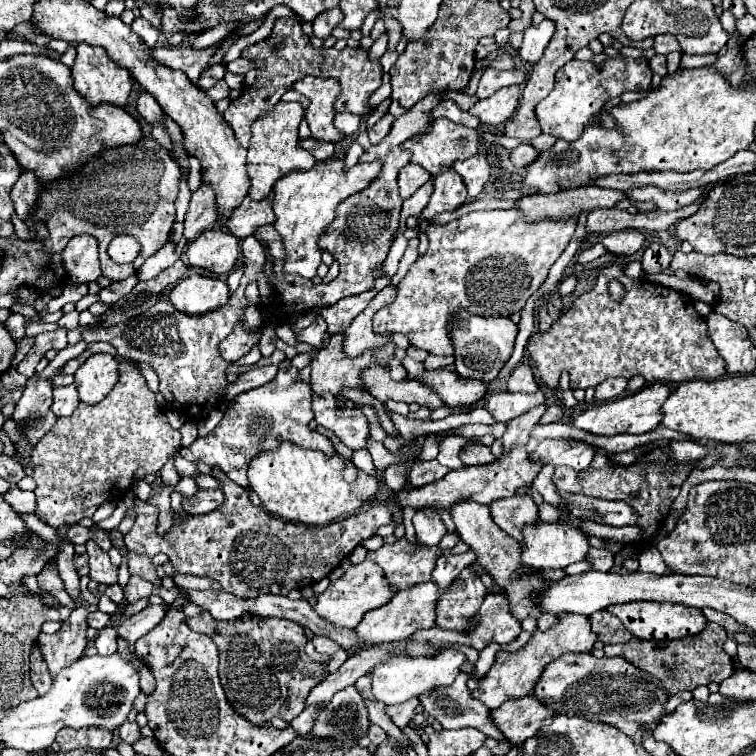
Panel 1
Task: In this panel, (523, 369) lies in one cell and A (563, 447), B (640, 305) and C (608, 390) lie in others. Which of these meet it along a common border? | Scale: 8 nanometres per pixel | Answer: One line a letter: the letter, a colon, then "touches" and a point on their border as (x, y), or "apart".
A: apart
B: touches (534, 372)
C: apart

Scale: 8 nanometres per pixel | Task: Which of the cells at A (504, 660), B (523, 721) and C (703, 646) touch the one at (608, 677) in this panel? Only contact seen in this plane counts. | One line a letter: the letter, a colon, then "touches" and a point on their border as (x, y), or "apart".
A: touches (552, 662)
B: touches (543, 703)
C: touches (641, 670)

